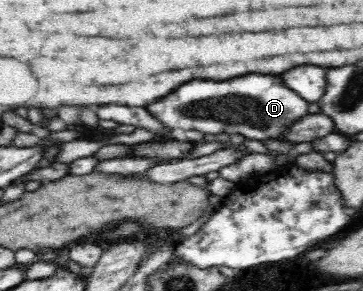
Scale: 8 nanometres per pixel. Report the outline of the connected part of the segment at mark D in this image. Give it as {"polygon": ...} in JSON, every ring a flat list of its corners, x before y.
{"polygon":[[243,75,237,79,229,79,229,81,193,81,187,83,185,87,181,87,181,91,169,95,169,99,163,99,161,103,153,103,151,107,147,107,150,114,161,121,164,126,171,129,181,128,184,130,195,129,203,134,217,135,220,133,240,134,245,139,259,140,276,139,279,134,282,134,289,125,297,119,301,119,307,114,308,104,305,100,301,100,295,92,291,92,285,87,281,87,281,83,277,83,277,77,271,75]]}

